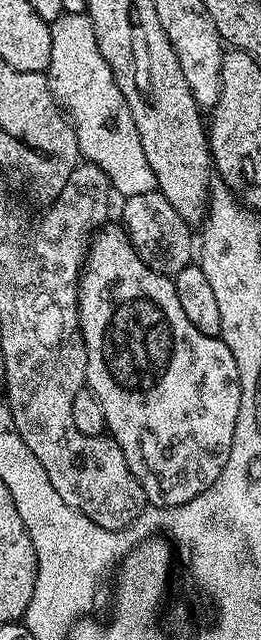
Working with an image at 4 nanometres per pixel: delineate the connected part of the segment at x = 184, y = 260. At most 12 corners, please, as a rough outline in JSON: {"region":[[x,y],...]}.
{"region":[[158,188],[128,197],[121,224],[150,269],[192,264],[192,226]]}

